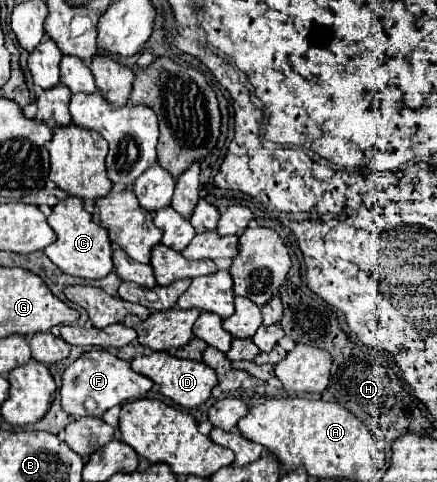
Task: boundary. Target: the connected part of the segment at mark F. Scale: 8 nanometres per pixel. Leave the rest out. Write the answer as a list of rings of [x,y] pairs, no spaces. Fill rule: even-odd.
[[[90,349],[82,353],[70,367],[66,367],[62,375],[62,387],[60,387],[60,397],[62,397],[62,409],[74,417],[100,417],[106,409],[144,397],[154,381],[148,377],[142,377],[134,369],[130,369],[130,361],[118,359],[116,355],[104,351],[104,349]]]

